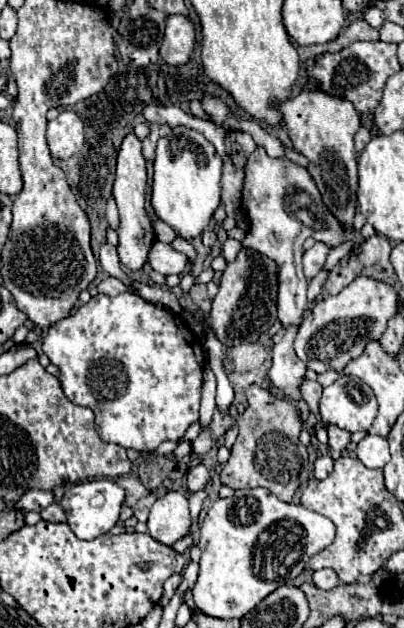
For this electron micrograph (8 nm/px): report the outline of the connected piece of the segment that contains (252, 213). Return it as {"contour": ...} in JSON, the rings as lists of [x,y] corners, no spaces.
{"contour":[[[257,147],[245,165],[245,181],[243,181],[243,213],[249,221],[249,229],[241,245],[245,249],[253,249],[257,253],[263,253],[265,257],[271,257],[277,263],[279,269],[279,293],[277,293],[277,321],[285,329],[285,337],[279,345],[271,349],[273,365],[267,373],[269,381],[273,381],[287,399],[299,401],[299,385],[305,377],[305,365],[293,351],[293,341],[297,335],[297,327],[305,319],[305,311],[309,307],[307,301],[307,283],[301,267],[303,257],[303,241],[307,237],[315,237],[317,241],[323,241],[329,248],[343,243],[345,239],[353,239],[355,243],[363,243],[363,237],[359,231],[351,229],[345,231],[339,221],[329,213],[329,209],[323,205],[321,195],[317,191],[315,181],[307,173],[305,167],[289,161],[287,157],[273,159],[265,153],[263,147]]]}

